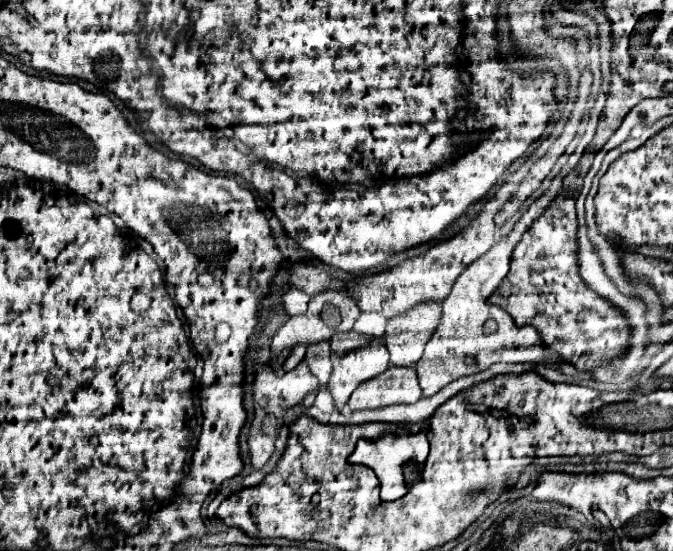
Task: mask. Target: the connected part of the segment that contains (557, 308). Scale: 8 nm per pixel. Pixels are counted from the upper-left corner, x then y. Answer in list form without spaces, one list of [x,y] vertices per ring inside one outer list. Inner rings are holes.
[[[560,194],[516,244],[510,272],[494,290],[492,304],[502,306],[518,326],[536,326],[542,342],[578,370],[594,372],[598,368],[618,368],[628,354],[626,344],[632,338],[632,330],[626,314],[608,298],[598,296],[580,278],[576,232],[574,198]]]

